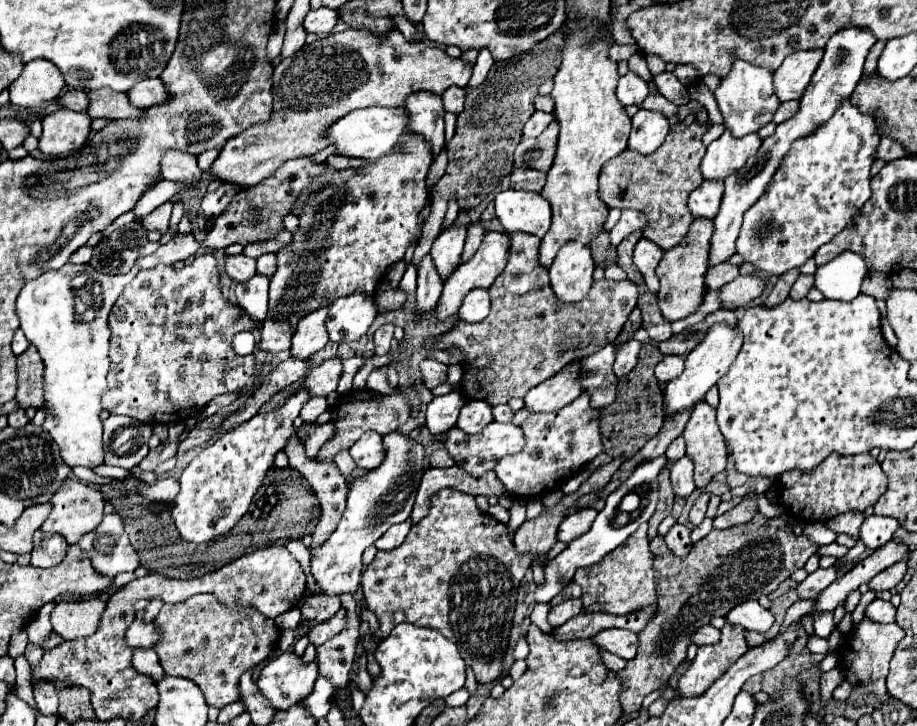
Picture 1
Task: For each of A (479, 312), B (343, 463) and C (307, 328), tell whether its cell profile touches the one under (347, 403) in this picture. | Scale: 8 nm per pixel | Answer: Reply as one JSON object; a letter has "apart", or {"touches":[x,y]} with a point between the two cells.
{"A":"apart","B":{"touches":[339,452]},"C":"apart"}

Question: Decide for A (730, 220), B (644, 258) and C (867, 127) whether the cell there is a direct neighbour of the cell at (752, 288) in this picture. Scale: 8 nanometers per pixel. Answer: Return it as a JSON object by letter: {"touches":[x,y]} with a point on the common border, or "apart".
{"A":"apart","B":"apart","C":{"touches":[758,275]}}

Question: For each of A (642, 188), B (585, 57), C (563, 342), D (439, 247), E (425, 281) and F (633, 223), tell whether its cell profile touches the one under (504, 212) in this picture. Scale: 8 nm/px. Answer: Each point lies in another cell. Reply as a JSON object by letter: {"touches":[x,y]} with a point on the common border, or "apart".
{"A":"apart","B":{"touches":[550,214]},"C":{"touches":[524,232]},"D":"apart","E":"apart","F":"apart"}

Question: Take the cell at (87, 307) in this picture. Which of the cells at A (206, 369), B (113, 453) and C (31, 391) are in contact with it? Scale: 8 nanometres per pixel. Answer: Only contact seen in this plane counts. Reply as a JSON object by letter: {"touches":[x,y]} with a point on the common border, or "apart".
{"A":{"touches":[109,341]},"B":{"touches":[102,442]},"C":{"touches":[42,371]}}

